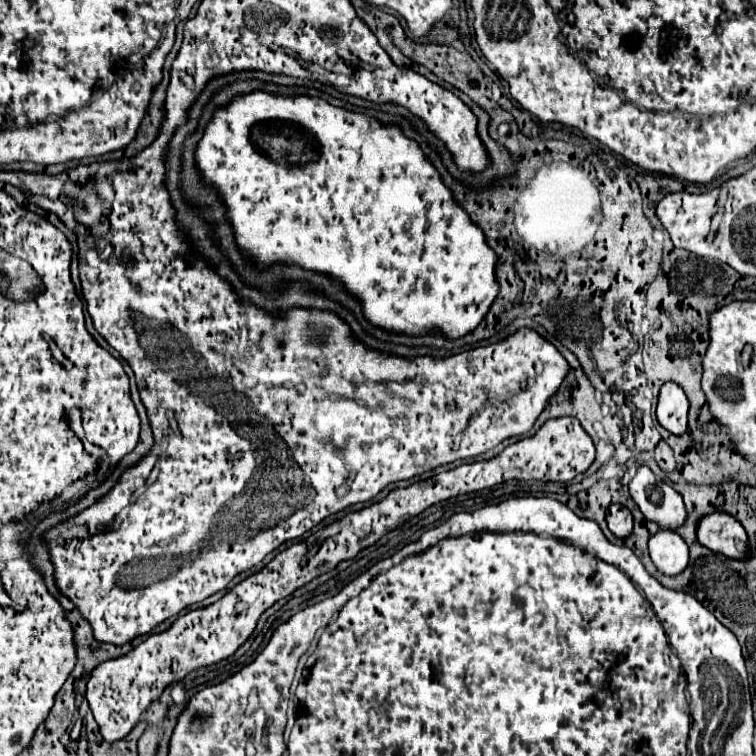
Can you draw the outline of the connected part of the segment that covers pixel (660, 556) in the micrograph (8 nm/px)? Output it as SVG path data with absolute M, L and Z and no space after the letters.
M657 531L651 535L649 553L657 569L665 575L679 575L689 563L687 543L673 531Z

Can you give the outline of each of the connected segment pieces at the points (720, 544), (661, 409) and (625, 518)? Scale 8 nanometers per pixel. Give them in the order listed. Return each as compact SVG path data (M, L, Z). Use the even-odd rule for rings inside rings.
M713 511L701 517L701 523L697 523L697 541L731 559L743 559L749 551L743 525L725 511Z
M665 383L659 391L657 419L673 435L683 435L687 431L687 411L689 401L677 383Z
M613 503L607 509L607 525L615 537L627 537L633 529L633 515L627 507Z

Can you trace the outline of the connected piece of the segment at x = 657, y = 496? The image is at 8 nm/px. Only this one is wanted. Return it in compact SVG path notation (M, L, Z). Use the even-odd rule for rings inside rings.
M647 465L637 467L635 477L629 481L629 493L645 519L659 523L661 529L673 529L685 521L687 511L681 495Z

